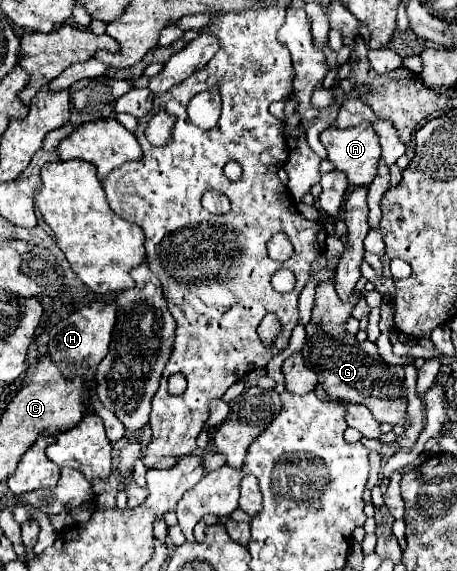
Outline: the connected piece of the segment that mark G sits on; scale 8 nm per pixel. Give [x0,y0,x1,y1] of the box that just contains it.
[301,277,405,425]

